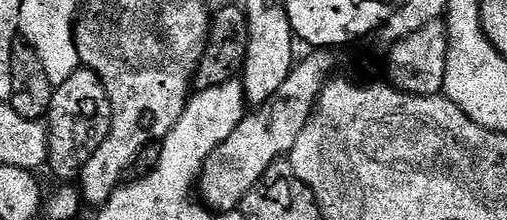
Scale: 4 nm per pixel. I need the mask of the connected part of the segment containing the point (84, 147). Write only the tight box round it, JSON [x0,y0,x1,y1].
[48,67,111,182]

